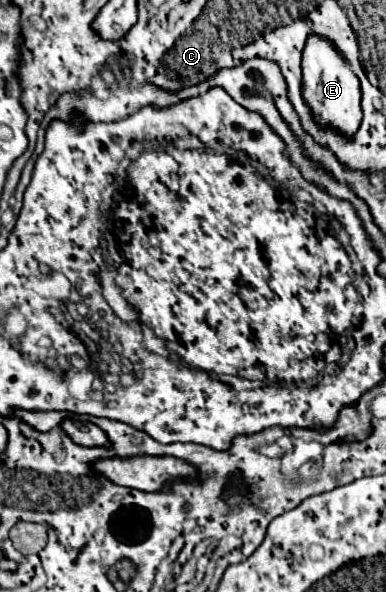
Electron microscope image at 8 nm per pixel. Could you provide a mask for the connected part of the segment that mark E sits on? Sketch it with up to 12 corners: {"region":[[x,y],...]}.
{"region":[[310,37],[302,97],[314,121],[350,139],[360,83],[334,45]]}

